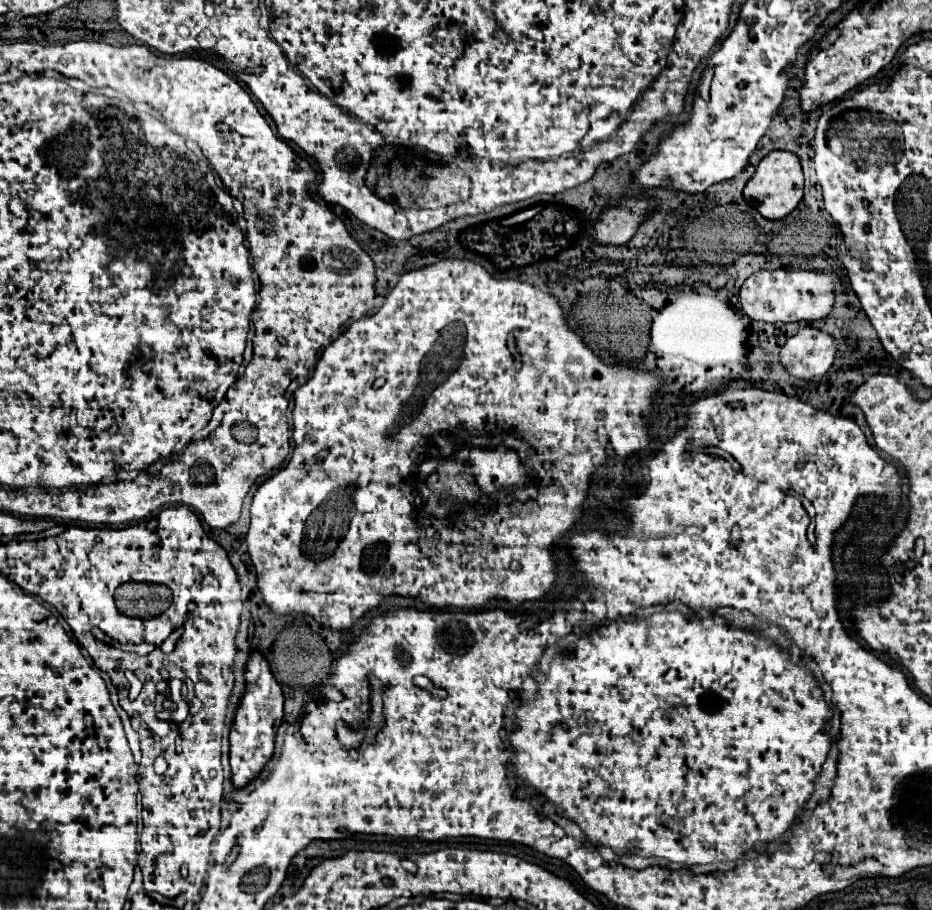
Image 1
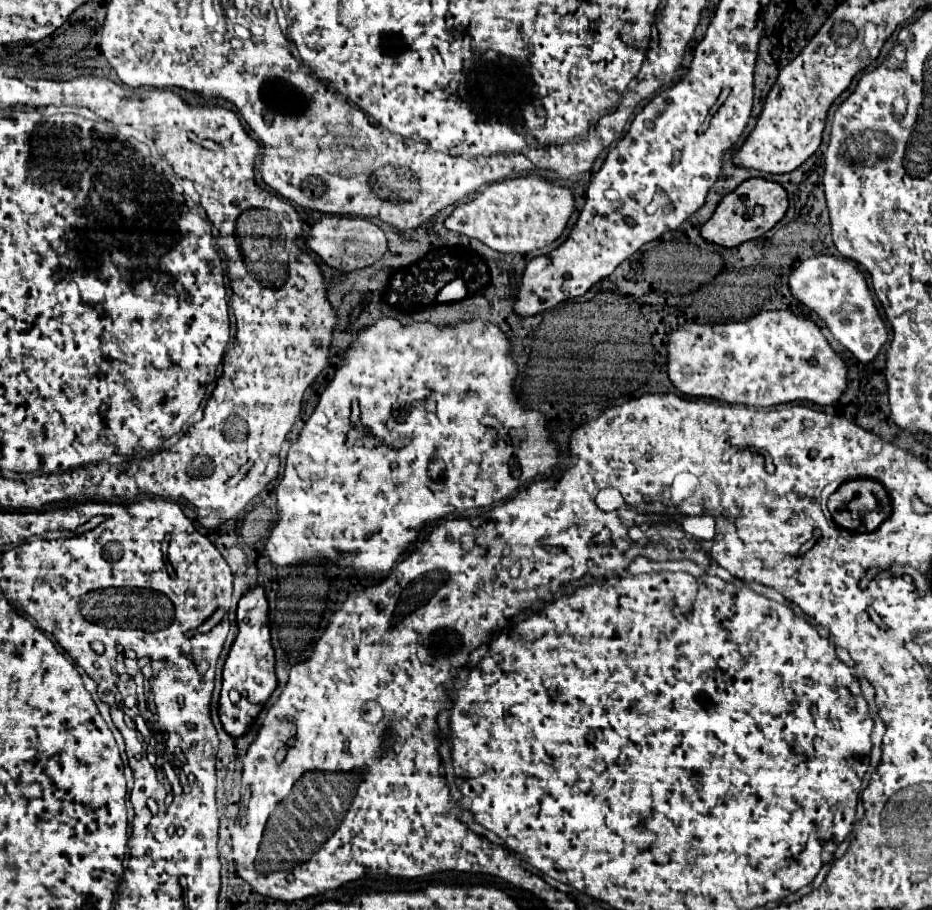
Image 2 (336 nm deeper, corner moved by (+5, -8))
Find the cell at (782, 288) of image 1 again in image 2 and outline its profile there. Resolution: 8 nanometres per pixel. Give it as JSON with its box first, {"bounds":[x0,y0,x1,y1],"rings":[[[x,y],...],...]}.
{"bounds":[789,256,887,362],"rings":[[[833,256],[809,258],[789,274],[789,290],[791,296],[815,312],[827,324],[835,340],[853,352],[861,362],[875,360],[877,352],[887,342],[887,328],[875,308],[873,296],[869,294],[865,276],[853,262]]]}

